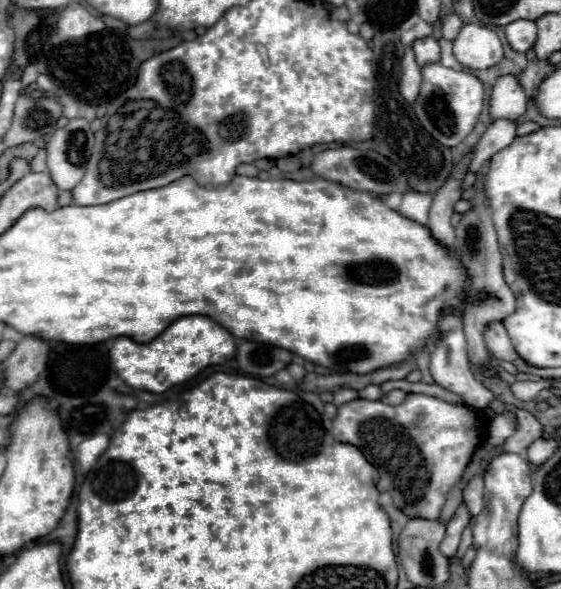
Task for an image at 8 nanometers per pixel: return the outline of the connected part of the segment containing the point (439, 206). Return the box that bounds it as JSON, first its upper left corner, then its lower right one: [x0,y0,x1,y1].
[427,159,469,249]

